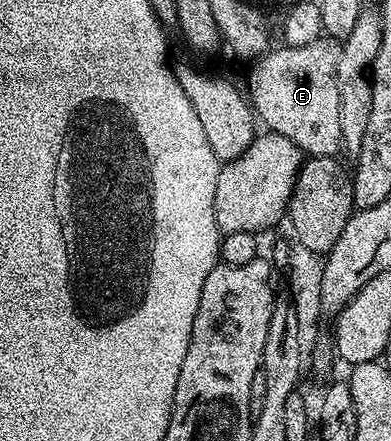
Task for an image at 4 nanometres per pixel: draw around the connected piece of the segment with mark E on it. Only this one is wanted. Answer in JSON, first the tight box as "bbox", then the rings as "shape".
{"bbox":[247,36,341,158],"shape":[[[322,36],[316,38],[311,44],[303,44],[302,46],[286,46],[284,44],[278,45],[279,48],[270,49],[268,52],[256,59],[253,71],[249,74],[249,90],[247,89],[248,97],[251,99],[251,105],[255,111],[256,117],[261,118],[266,122],[268,129],[272,133],[279,136],[287,136],[287,140],[291,140],[298,148],[306,155],[314,158],[327,158],[336,155],[341,150],[341,133],[339,132],[339,88],[337,87],[337,63],[336,59],[341,56],[341,42],[338,39]]]}

